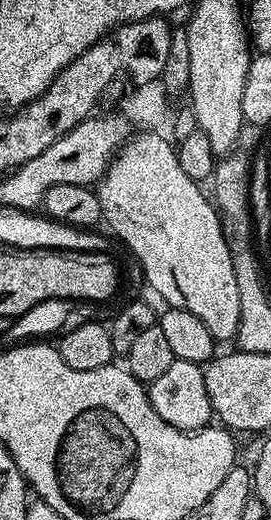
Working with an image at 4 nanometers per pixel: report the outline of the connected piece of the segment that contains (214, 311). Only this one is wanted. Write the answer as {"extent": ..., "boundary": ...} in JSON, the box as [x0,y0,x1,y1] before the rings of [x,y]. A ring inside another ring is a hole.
{"extent":[96,131,240,341],"boundary":[[[144,131],[137,135],[126,140],[124,148],[114,156],[96,185],[104,223],[109,223],[108,231],[133,251],[134,258],[145,271],[146,282],[166,300],[169,308],[195,314],[195,318],[211,330],[214,341],[232,341],[240,326],[240,300],[232,256],[221,229],[221,216],[214,201],[201,193],[202,185],[187,178],[183,166],[179,166],[176,147],[170,141]]]}

